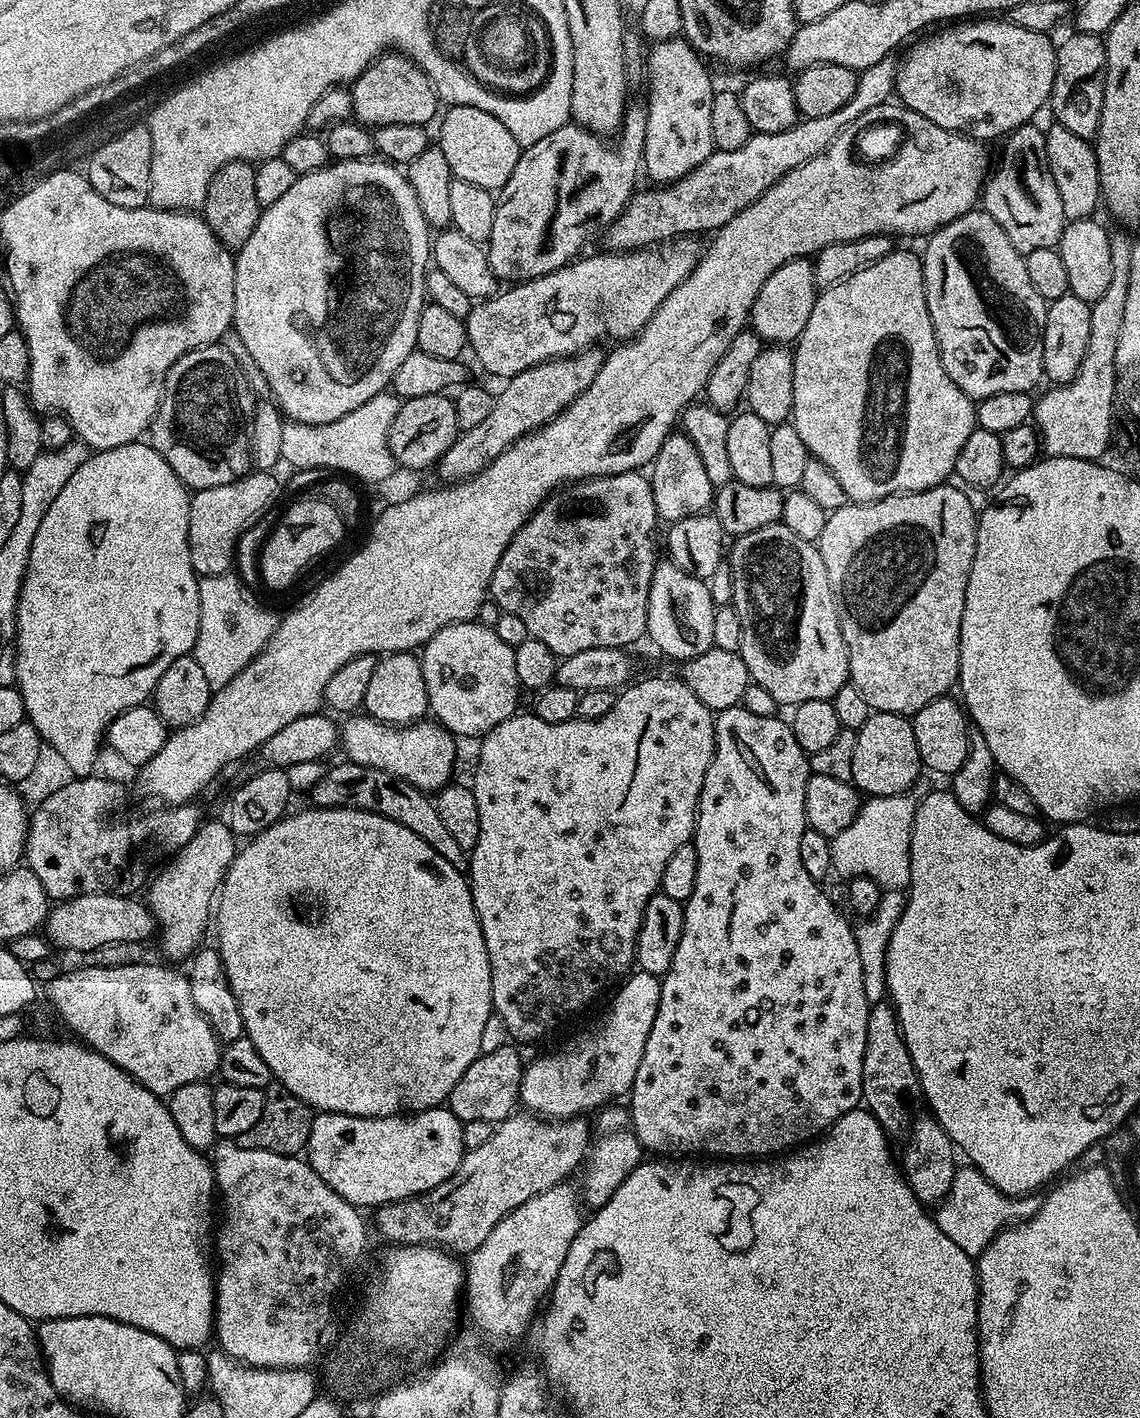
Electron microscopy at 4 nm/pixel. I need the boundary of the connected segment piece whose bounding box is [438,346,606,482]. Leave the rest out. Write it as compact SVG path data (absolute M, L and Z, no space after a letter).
M593 346L576 353L575 356L565 356L563 360L547 360L530 370L522 370L522 374L507 377L505 386L501 392L495 393L496 401L494 410L490 410L490 418L486 418L474 430L460 432L452 442L452 447L444 451L444 455L438 461L441 481L459 482L469 480L471 476L477 476L502 450L506 450L518 438L522 438L527 432L533 432L549 424L554 417L594 378L598 378L598 370L604 365L605 349Z

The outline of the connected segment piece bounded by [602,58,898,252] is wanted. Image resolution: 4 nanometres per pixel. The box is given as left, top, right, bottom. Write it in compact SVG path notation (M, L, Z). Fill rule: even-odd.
M889 58L874 62L874 66L863 69L857 75L854 94L846 106L838 106L831 114L822 114L822 118L800 118L790 130L778 134L755 133L738 150L714 150L702 166L690 170L682 178L673 180L663 186L648 186L645 192L637 191L628 200L628 205L618 214L616 221L602 233L602 240L609 244L612 252L635 252L638 248L647 248L663 244L681 236L700 234L696 232L715 233L717 228L726 226L746 206L750 206L770 186L774 186L794 166L810 162L822 154L855 120L863 121L874 106L882 106L893 99L896 86L898 64Z

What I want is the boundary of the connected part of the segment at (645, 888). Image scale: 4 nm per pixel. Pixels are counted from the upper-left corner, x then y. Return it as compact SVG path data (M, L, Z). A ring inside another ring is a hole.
M652 676L649 680L638 680L629 683L617 695L612 709L597 720L577 718L570 722L542 722L542 718L534 714L517 714L494 726L494 730L479 741L480 757L476 760L476 773L470 779L474 802L478 802L478 842L470 853L470 887L490 958L492 1010L502 1018L502 1022L506 1022L509 1037L521 1045L532 1044L547 1032L554 1031L556 1012L568 1016L571 1012L590 1007L603 994L604 984L611 980L619 981L633 971L636 939L646 902L660 891L666 861L672 857L674 850L678 850L678 846L693 839L696 830L696 808L700 805L702 782L706 778L706 770L710 770L716 749L714 713L698 702L694 690L687 688L679 678L667 680L664 676Z

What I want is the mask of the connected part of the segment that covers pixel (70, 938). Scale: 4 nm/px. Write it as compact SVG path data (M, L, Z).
M99 892L57 903L49 911L46 921L48 943L57 949L65 948L73 954L94 950L97 946L106 946L106 942L144 944L151 936L153 939L157 931L156 920L152 917L147 903L143 899L136 899L140 898L133 898L128 894Z

